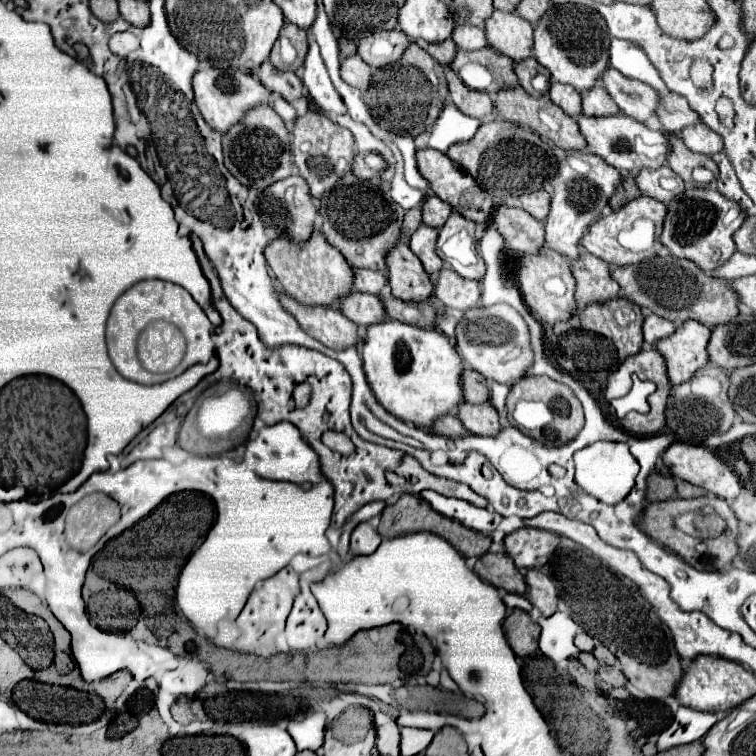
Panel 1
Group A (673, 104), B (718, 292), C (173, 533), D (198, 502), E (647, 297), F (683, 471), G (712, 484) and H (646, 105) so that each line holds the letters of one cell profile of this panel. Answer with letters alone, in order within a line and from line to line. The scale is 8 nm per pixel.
A
B E
C D
F G
H

